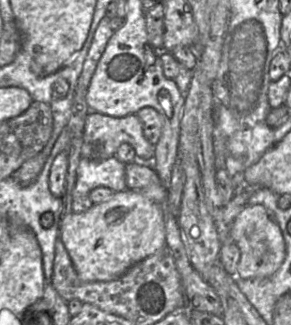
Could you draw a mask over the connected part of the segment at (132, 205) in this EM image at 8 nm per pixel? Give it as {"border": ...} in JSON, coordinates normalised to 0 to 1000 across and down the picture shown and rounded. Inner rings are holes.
{"border":[[[474,588],[392,591],[378,612],[292,652],[223,662],[206,677],[203,729],[282,865],[385,865],[567,757],[564,640]]]}

